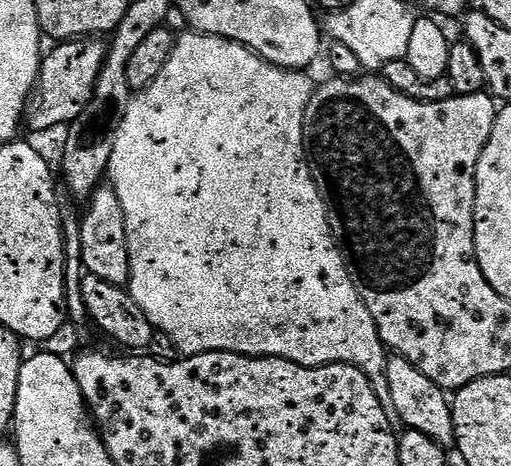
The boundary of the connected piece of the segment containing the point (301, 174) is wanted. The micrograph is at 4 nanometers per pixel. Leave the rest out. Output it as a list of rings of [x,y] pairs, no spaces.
[[[186,33],[176,37],[173,56],[169,56],[169,64],[161,68],[161,76],[157,76],[149,88],[138,91],[127,105],[127,111],[115,129],[113,156],[107,169],[109,185],[117,192],[117,200],[121,200],[121,208],[125,212],[127,247],[133,271],[129,289],[133,300],[137,300],[137,308],[149,316],[158,333],[173,339],[176,351],[183,356],[233,352],[249,358],[284,358],[293,366],[356,366],[367,377],[369,389],[375,394],[380,408],[384,412],[393,411],[393,395],[389,393],[387,375],[389,351],[377,332],[373,316],[369,316],[369,308],[365,308],[365,300],[361,300],[349,276],[349,268],[331,231],[327,205],[311,175],[311,164],[303,141],[303,112],[310,104],[313,93],[310,73],[283,70],[257,56],[248,46],[228,38]]]

